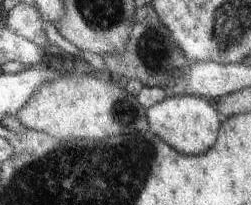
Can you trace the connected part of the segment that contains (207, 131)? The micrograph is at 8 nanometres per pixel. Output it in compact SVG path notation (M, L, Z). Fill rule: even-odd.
M172 95L166 101L154 105L148 111L148 119L150 119L150 129L152 133L164 137L164 141L172 143L172 147L176 147L182 153L188 155L198 155L208 151L216 139L220 139L220 129L224 123L224 117L220 115L220 111L216 107L210 105L210 99L206 97L196 97L196 95Z

